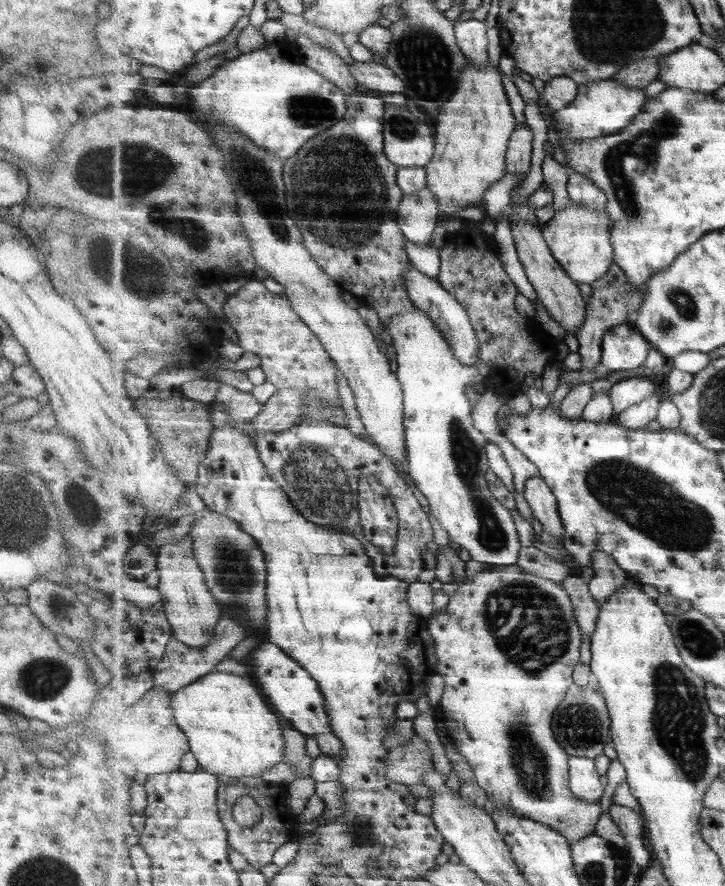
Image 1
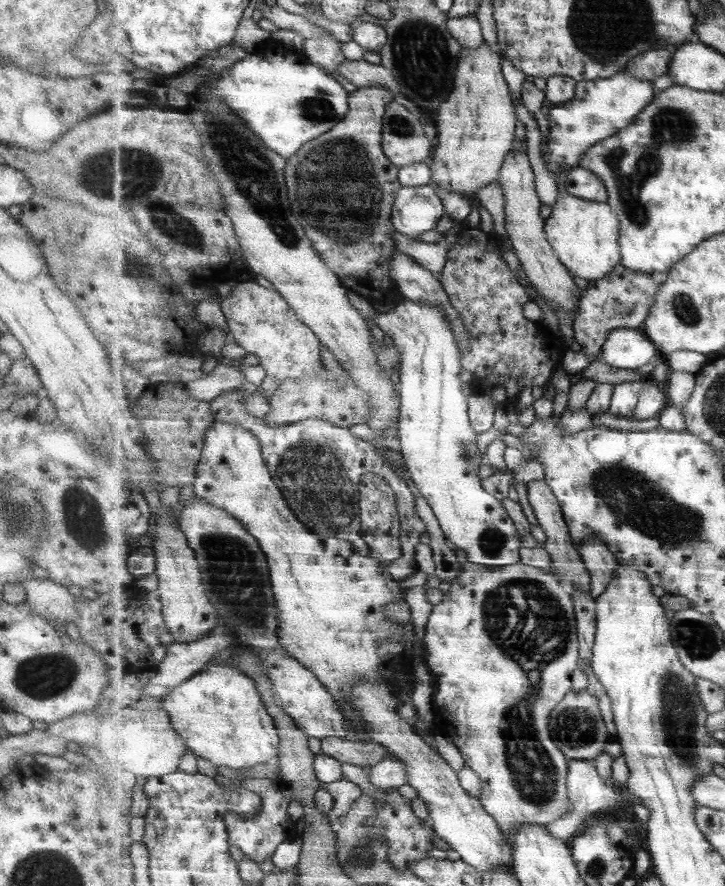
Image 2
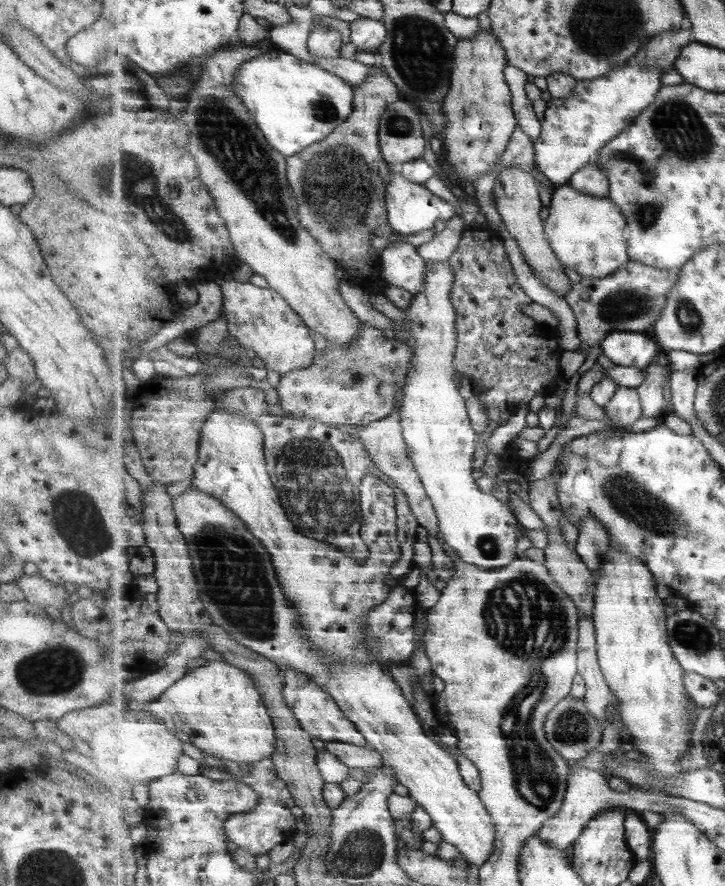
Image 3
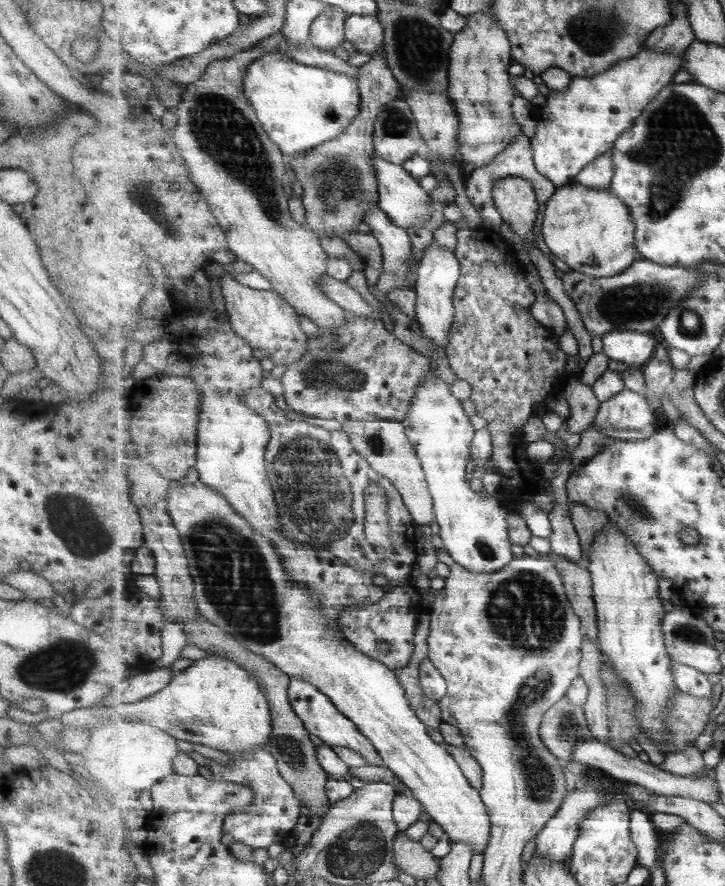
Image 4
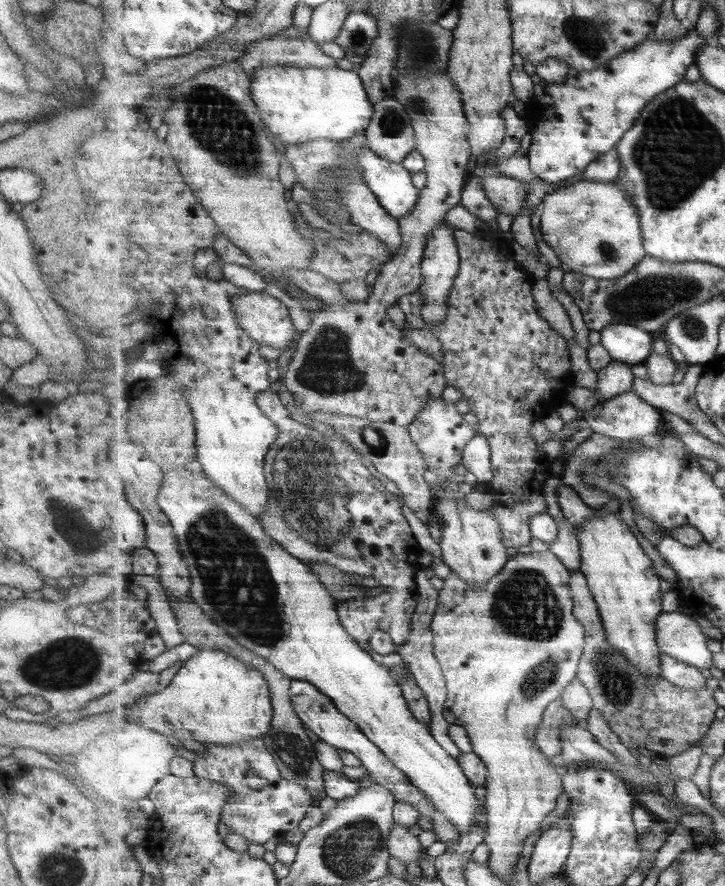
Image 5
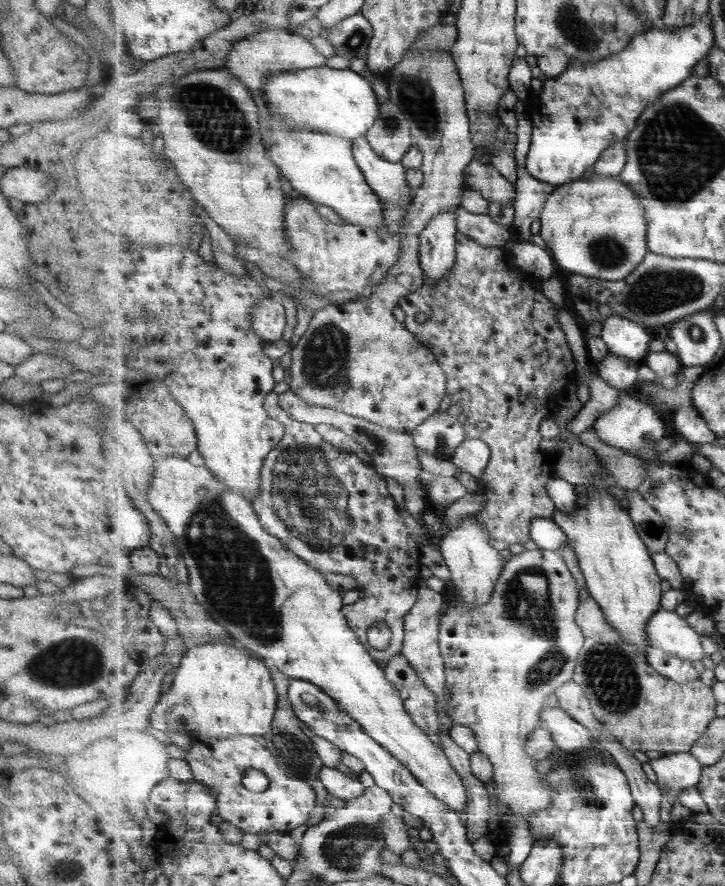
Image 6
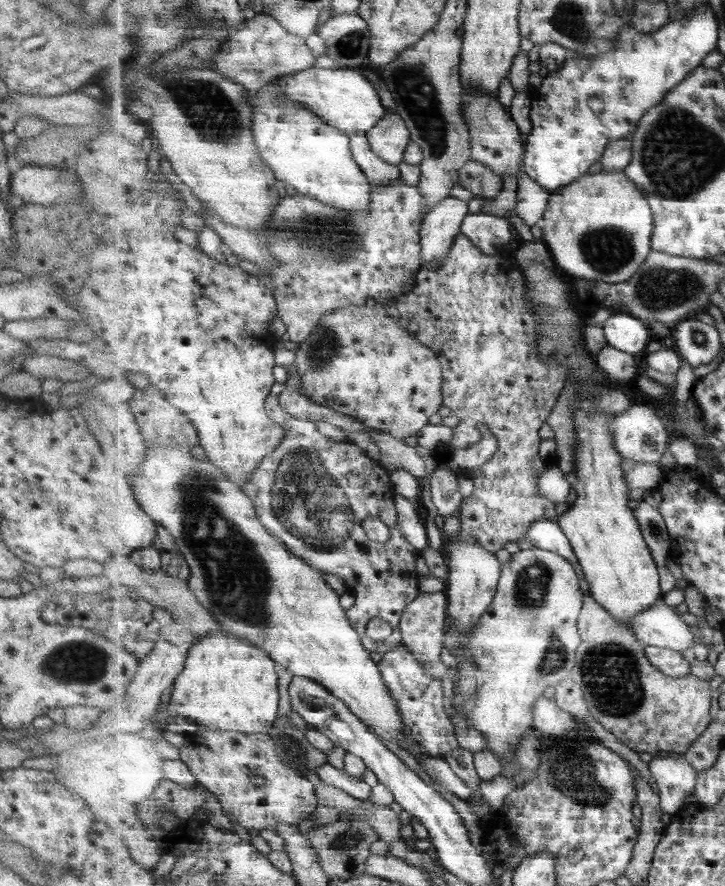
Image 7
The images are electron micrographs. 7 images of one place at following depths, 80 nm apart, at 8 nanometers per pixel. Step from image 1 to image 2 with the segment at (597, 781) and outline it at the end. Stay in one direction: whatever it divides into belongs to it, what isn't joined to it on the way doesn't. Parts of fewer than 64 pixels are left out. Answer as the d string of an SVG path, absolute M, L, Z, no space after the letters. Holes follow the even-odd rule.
M571 759L569 772L568 790L572 804L570 807L572 809L570 810L569 814L565 814L557 822L551 822L550 824L546 825L546 827L549 829L549 832L551 832L553 836L560 838L565 842L573 841L573 838L577 837L583 832L583 830L581 830L581 828L583 828L583 824L587 822L589 816L591 816L595 811L601 811L601 809L605 807L608 807L611 810L616 809L619 806L625 806L625 802L628 802L632 806L633 800L639 800L640 804L642 804L642 800L640 800L640 798L633 797L633 795L631 795L629 792L624 792L624 790L617 791L614 788L609 788L609 786L607 786L607 782L605 782L605 779L601 778L601 776L597 774L595 763L591 762L591 760Z

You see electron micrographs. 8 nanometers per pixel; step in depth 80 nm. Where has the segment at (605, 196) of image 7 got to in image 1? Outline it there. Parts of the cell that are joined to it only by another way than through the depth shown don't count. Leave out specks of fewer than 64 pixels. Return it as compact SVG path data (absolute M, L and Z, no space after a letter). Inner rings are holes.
M569 200L567 206L543 226L543 238L563 270L577 283L592 285L608 273L614 263L613 222L607 210L587 211Z

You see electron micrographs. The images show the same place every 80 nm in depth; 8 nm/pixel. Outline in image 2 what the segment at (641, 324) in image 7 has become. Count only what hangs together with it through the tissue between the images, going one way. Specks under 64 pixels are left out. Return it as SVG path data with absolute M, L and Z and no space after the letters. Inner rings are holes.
M630 328L612 330L602 348L607 364L627 370L649 364L657 354L661 353L655 343L642 330Z

